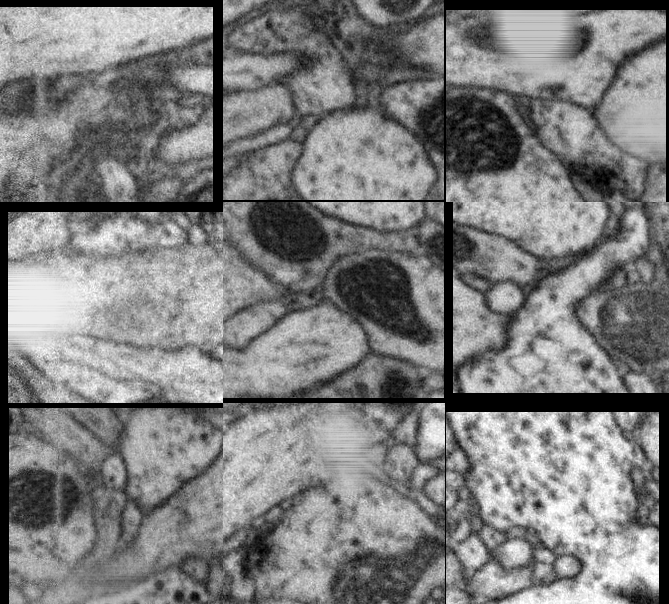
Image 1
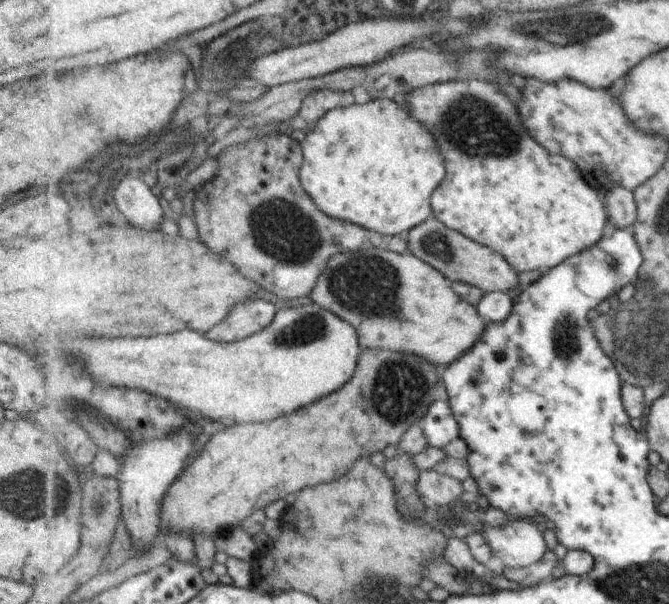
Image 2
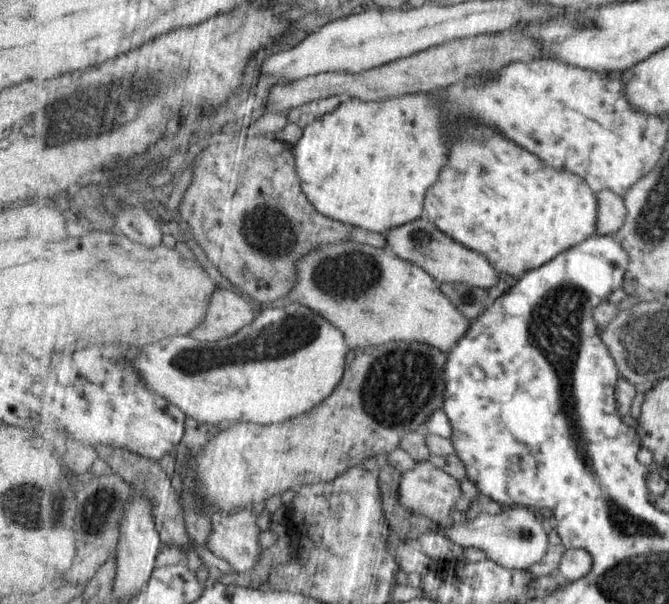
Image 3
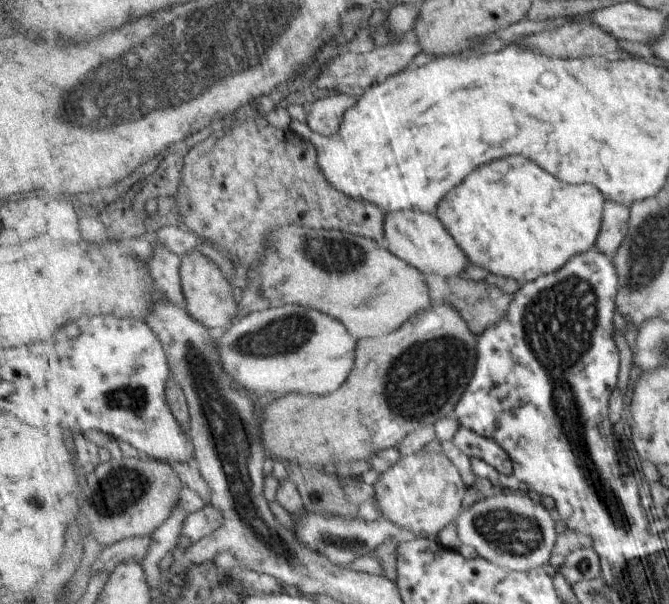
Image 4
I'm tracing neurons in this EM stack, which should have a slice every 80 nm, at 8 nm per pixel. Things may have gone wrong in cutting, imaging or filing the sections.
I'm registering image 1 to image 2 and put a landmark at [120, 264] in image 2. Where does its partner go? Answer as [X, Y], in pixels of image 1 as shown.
[127, 274]

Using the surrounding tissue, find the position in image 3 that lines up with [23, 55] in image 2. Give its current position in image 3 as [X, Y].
[11, 64]

